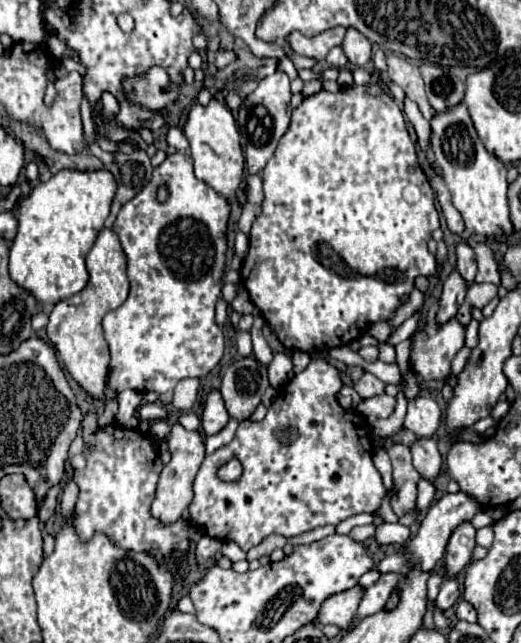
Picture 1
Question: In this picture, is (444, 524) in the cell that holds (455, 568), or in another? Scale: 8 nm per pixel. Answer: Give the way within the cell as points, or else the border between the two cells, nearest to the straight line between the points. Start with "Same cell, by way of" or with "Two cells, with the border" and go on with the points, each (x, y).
Two cells, with the border (444, 560), (447, 543), (453, 531), (461, 523), (465, 521), (471, 522)

